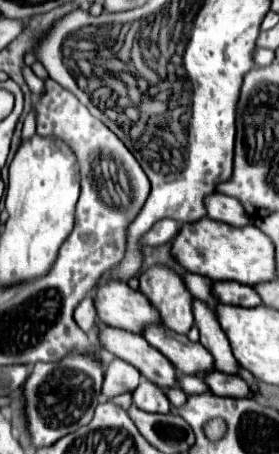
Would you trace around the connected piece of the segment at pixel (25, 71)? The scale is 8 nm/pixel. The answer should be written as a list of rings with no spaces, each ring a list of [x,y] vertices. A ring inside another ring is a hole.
[[[22,66],[22,76],[24,76],[28,88],[32,90],[32,100],[36,102],[38,96],[44,92],[44,82],[30,70],[30,66]]]

